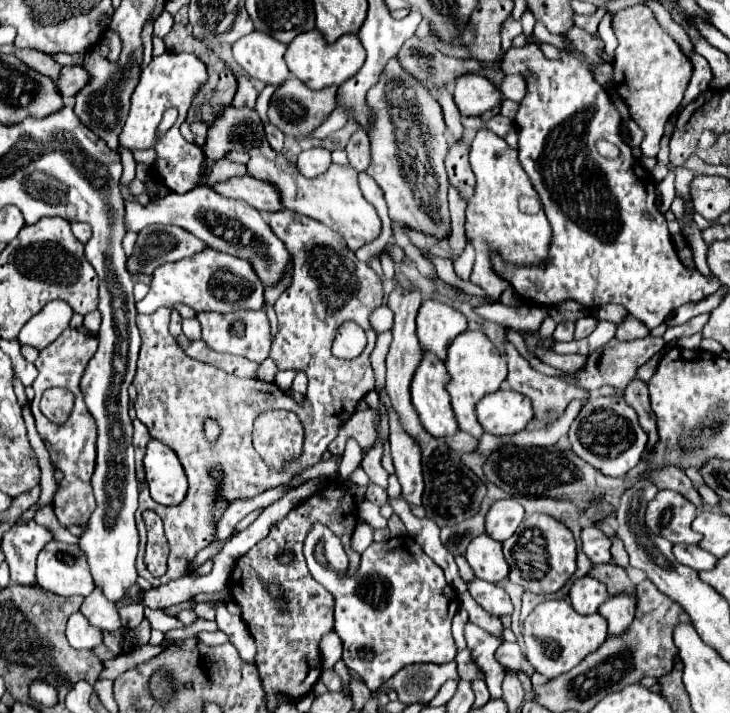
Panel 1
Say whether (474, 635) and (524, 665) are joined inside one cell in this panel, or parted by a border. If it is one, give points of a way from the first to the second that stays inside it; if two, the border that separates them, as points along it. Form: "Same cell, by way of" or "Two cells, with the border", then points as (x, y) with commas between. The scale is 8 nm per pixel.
Two cells, with the border (503, 641), (502, 644), (498, 646), (498, 649), (495, 653), (495, 657), (498, 659), (498, 662), (502, 664), (502, 666), (505, 666), (506, 670)

